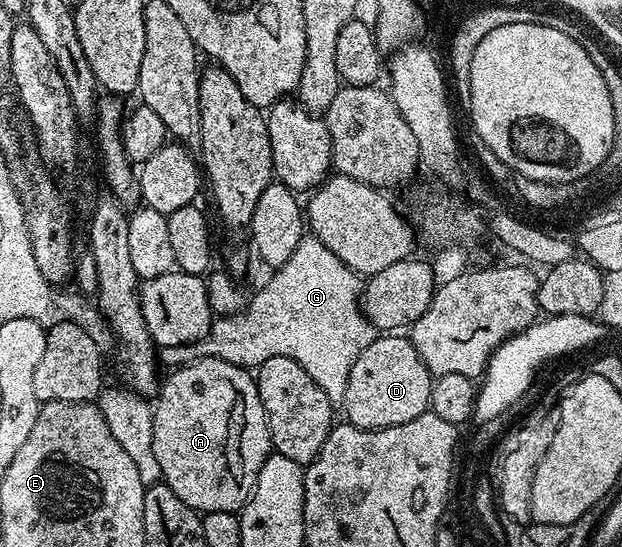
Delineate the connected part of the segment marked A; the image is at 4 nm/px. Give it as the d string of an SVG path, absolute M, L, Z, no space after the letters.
M204 357L200 361L192 361L189 365L181 365L173 368L169 377L163 378L158 390L158 396L154 401L153 415L153 443L155 458L161 468L163 484L168 485L191 509L199 511L201 514L213 513L214 511L230 511L236 513L244 508L248 498L252 496L252 489L258 479L258 471L262 471L262 463L266 463L269 453L273 452L272 436L270 427L266 419L266 411L262 407L262 399L258 395L255 376L247 368L239 365L231 365L217 357Z

